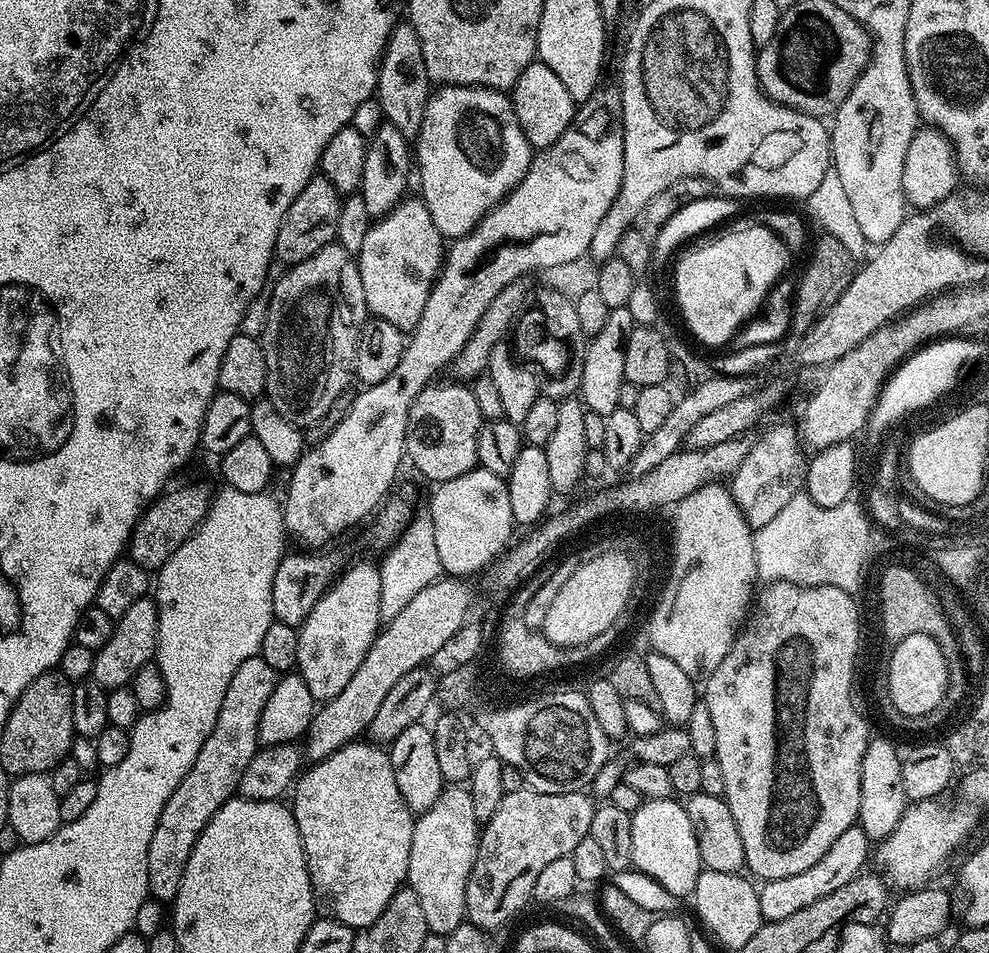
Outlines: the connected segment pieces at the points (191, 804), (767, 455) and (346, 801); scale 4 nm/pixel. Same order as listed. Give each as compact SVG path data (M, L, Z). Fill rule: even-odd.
M260 655L246 658L246 662L238 666L234 678L230 678L230 686L226 686L226 694L222 698L222 710L218 710L218 722L214 722L210 738L202 742L202 750L198 750L198 758L194 758L190 774L178 782L178 790L174 790L166 806L162 806L162 818L158 818L154 838L150 838L148 891L151 899L159 902L176 899L194 842L198 842L202 830L210 818L218 814L221 806L239 793L242 773L246 766L250 766L250 758L254 758L260 744L258 718L262 718L262 710L270 694L274 694L277 679L277 672L270 670Z
M776 424L757 444L749 447L742 466L731 477L730 491L738 510L753 530L766 526L790 498L794 498L804 488L806 456L800 453L802 437L795 427Z
M353 742L342 746L334 754L330 754L325 760L317 760L297 779L294 785L294 791L291 793L290 807L292 817L296 820L298 834L302 838L304 847L304 857L308 863L308 873L312 883L312 895L322 905L331 919L342 922L346 926L357 930L367 930L375 919L382 914L390 902L395 892L398 891L408 879L408 863L410 862L410 842L412 841L412 829L414 827L414 813L408 809L406 802L402 802L402 794L398 794L398 782L394 782L394 770L388 757L388 752L381 745L375 742Z

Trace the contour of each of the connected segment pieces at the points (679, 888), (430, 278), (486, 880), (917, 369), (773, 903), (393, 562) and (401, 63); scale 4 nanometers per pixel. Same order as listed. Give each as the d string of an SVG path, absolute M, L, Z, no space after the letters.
M679 799L644 800L640 808L632 813L632 863L639 872L645 872L655 882L660 882L666 890L679 898L691 897L694 886L698 882L698 874L702 870L698 842L694 838L694 826L690 826L690 818L686 818L686 810Z
M405 198L386 216L379 217L368 229L358 254L362 290L369 313L375 319L398 326L398 330L406 334L418 326L446 255L445 241L438 226L434 226L434 218L430 218L430 210L423 199L415 199Z
M527 786L505 792L502 802L498 802L498 810L483 825L480 833L480 845L476 848L476 861L470 870L470 878L466 886L467 923L477 928L493 930L500 928L507 920L512 920L532 900L534 882L538 874L549 862L557 858L571 856L574 846L588 836L590 822L594 818L597 805L587 791L567 792L566 794L542 794Z
M948 338L930 342L918 348L889 375L881 388L879 398L868 416L864 427L864 435L874 444L882 444L886 440L886 428L904 412L914 410L932 398L936 398L942 390L946 390L957 375L960 362L964 360L966 344L951 344Z
M858 826L846 830L814 866L802 870L802 874L790 874L790 878L774 878L765 880L758 888L758 906L762 910L762 918L765 922L790 918L798 910L810 906L810 902L818 902L818 898L826 898L834 890L846 886L856 876L865 871L864 863L870 860L870 841L868 835Z
M413 515L404 531L396 537L387 552L384 564L379 565L380 577L382 578L380 618L384 622L392 620L394 614L399 614L410 603L410 598L414 598L414 594L419 594L420 591L426 590L426 586L441 579L442 569L438 562L438 545L434 542L434 526L431 515Z
M400 22L392 29L391 38L384 49L384 56L377 72L376 99L383 108L387 123L397 127L403 136L414 140L421 132L426 102L432 93L432 83L426 74L422 57L421 40L411 23Z

